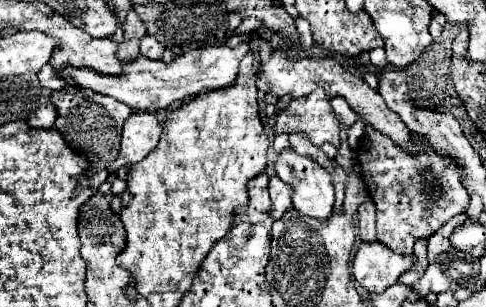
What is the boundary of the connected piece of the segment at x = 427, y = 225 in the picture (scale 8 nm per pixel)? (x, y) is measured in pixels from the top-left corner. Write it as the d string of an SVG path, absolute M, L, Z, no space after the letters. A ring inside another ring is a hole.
M372 127L364 129L362 139L360 171L376 205L378 241L402 255L412 255L412 245L418 239L432 237L448 219L462 213L470 201L462 185L462 167L434 153L420 135L414 135L414 141L420 141L420 155L404 153L404 149L396 147L392 139ZM368 147L372 151L366 151Z

